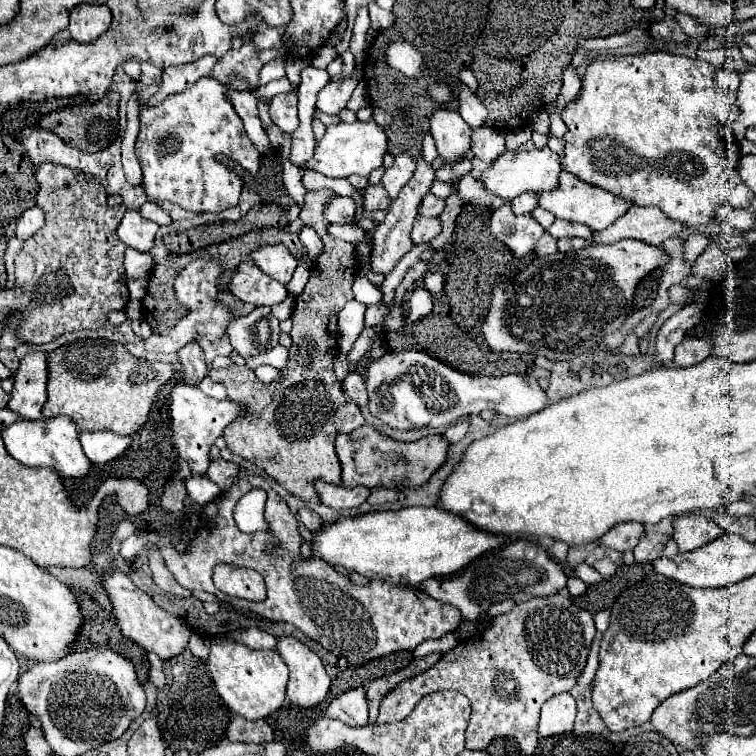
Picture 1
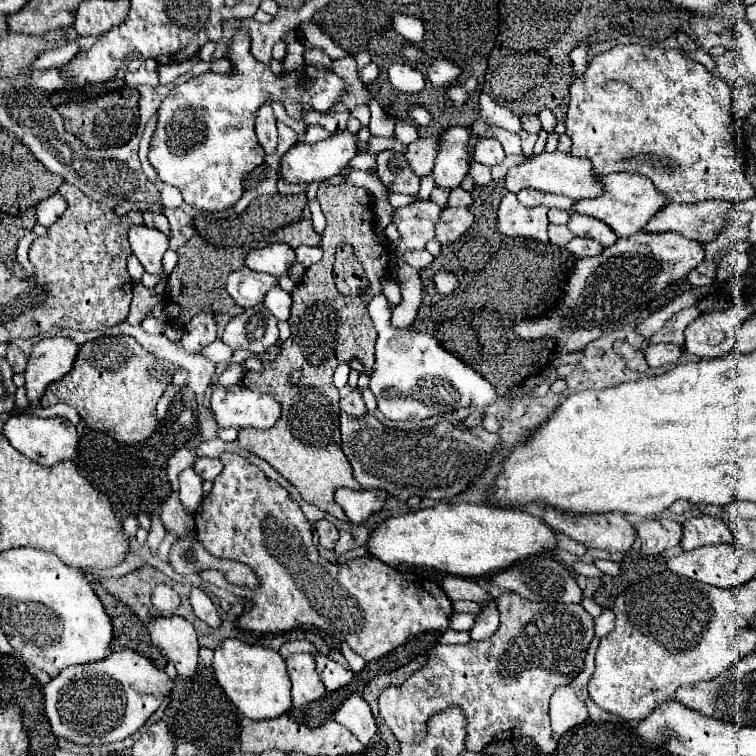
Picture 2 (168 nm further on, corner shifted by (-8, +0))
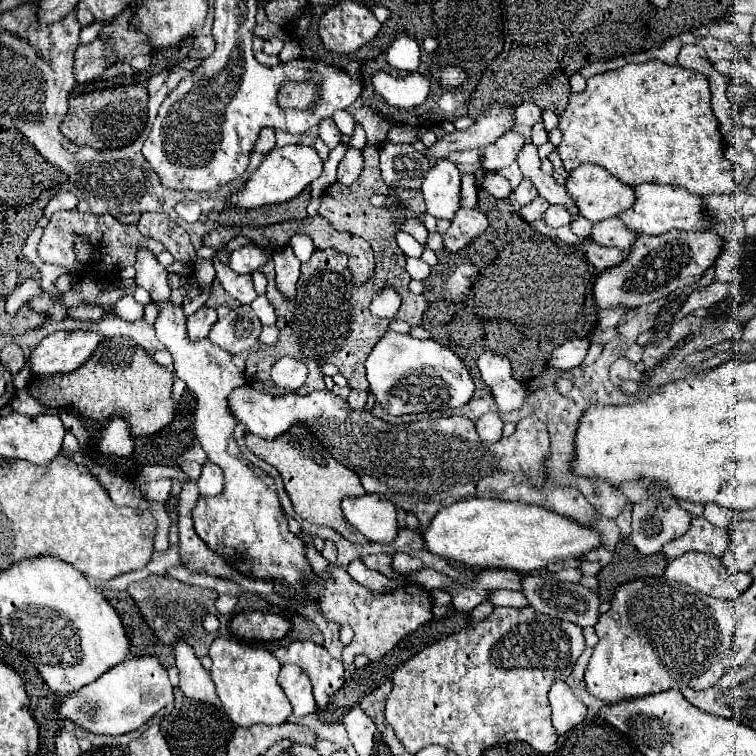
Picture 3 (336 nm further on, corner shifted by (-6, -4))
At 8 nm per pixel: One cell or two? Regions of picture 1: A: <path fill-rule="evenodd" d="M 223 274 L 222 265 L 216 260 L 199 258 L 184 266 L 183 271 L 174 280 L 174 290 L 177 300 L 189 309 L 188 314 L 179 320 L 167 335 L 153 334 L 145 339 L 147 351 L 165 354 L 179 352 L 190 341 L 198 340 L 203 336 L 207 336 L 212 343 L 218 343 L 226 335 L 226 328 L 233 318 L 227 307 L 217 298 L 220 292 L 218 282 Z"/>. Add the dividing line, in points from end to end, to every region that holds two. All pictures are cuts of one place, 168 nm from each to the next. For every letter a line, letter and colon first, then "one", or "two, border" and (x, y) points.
A: one

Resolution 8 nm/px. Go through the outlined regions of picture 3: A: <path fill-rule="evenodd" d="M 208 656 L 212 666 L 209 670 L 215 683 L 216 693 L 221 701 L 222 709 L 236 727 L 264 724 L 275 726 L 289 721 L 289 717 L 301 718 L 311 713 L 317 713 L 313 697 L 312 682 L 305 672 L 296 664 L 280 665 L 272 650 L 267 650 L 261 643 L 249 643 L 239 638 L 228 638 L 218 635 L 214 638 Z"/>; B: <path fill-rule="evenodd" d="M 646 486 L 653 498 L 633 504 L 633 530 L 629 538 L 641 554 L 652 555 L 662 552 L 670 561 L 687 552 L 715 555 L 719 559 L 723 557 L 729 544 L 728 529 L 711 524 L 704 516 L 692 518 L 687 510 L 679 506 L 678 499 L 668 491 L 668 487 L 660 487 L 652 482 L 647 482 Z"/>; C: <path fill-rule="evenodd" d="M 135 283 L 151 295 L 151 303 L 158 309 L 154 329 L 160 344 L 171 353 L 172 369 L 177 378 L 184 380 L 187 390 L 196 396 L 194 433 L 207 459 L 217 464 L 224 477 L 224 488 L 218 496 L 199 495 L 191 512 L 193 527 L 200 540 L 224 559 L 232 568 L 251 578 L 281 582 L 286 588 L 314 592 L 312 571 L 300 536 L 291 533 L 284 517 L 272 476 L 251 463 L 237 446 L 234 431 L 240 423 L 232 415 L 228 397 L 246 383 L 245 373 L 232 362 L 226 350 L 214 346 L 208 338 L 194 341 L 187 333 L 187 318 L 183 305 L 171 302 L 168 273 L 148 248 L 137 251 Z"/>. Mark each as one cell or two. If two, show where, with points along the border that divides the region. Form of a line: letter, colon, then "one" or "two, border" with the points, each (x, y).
A: two, border (280, 665), (277, 682), (290, 704), (292, 714)
B: two, border (692, 518), (688, 528), (681, 535), (668, 541), (661, 548), (662, 551)
C: one

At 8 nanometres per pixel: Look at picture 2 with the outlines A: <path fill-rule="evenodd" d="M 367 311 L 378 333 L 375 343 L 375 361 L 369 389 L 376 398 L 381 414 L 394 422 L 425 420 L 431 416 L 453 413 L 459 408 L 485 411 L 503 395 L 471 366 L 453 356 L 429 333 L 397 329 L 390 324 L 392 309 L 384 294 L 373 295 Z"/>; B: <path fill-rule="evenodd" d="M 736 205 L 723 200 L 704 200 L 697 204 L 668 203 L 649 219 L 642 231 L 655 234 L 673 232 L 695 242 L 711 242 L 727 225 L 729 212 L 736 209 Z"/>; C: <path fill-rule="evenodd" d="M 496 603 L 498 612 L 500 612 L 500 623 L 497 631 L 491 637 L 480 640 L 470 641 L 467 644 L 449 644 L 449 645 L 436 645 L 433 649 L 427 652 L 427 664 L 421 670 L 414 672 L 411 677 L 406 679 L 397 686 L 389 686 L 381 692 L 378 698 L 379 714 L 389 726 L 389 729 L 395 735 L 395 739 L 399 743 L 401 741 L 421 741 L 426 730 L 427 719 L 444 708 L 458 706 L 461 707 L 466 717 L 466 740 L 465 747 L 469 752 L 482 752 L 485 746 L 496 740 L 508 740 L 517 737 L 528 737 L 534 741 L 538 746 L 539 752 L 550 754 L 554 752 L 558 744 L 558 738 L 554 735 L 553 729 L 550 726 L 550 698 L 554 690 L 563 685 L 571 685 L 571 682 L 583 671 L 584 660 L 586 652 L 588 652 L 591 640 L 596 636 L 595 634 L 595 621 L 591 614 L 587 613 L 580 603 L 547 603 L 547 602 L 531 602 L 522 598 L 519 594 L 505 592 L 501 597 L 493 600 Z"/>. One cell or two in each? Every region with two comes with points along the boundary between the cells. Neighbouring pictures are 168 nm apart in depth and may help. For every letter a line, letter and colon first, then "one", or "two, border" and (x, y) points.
A: one
B: one
C: one

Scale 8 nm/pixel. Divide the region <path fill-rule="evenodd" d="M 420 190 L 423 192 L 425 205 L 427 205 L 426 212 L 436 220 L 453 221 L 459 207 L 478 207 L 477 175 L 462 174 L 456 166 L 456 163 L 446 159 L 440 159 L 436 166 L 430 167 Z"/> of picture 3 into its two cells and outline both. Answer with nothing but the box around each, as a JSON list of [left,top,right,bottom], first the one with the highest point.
[[422,159,462,221],[460,174,478,207]]

